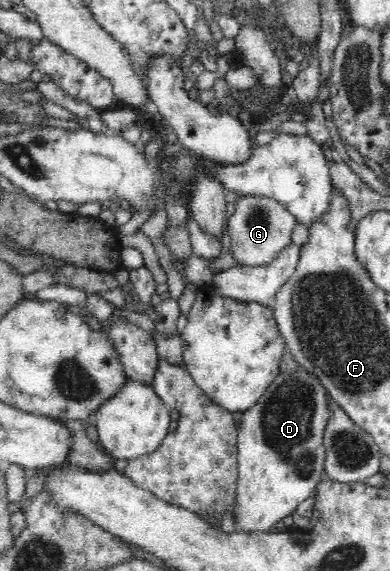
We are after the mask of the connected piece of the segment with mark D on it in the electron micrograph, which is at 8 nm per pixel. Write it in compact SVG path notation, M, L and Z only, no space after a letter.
M299 365L292 371L279 372L258 403L243 412L237 435L238 507L234 509L237 530L275 531L276 523L296 512L297 505L314 493L321 482L320 475L325 470L327 455L326 446L324 446L324 431L332 417L330 399L328 390L318 376Z

